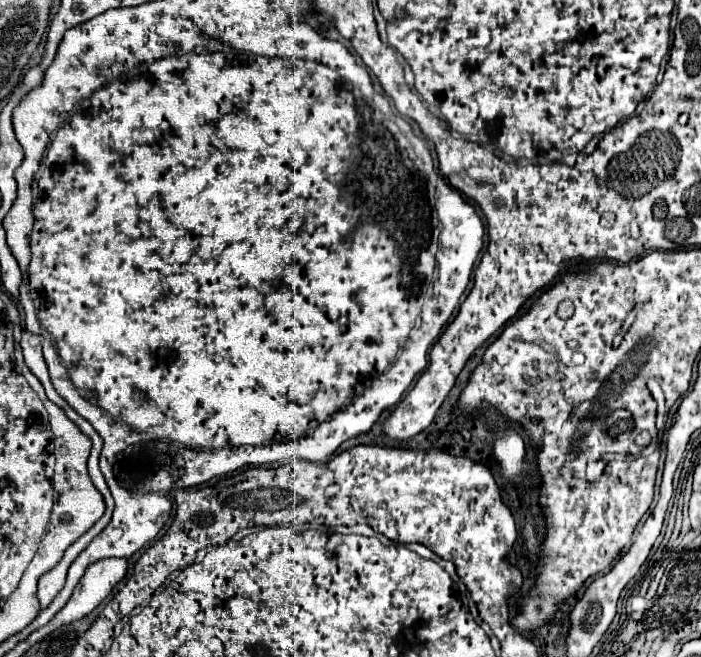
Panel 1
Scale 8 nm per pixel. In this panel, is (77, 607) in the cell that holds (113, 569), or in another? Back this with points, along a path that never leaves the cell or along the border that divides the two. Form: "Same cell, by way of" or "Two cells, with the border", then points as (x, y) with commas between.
Same cell, by way of (96, 590)

